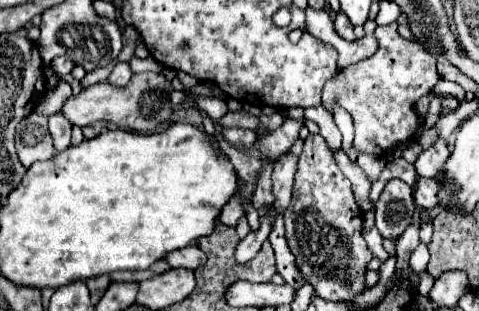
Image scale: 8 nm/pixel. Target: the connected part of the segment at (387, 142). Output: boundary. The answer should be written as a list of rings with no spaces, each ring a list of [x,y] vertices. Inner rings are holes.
[[[397,23],[377,27],[375,37],[379,43],[375,55],[345,67],[343,73],[335,81],[331,81],[331,85],[325,85],[323,107],[333,113],[333,105],[341,105],[353,117],[353,147],[359,153],[385,155],[389,149],[415,137],[415,131],[419,127],[415,103],[421,95],[433,89],[433,85],[439,81],[439,73],[435,67],[437,57],[423,45],[403,39],[397,33]]]

